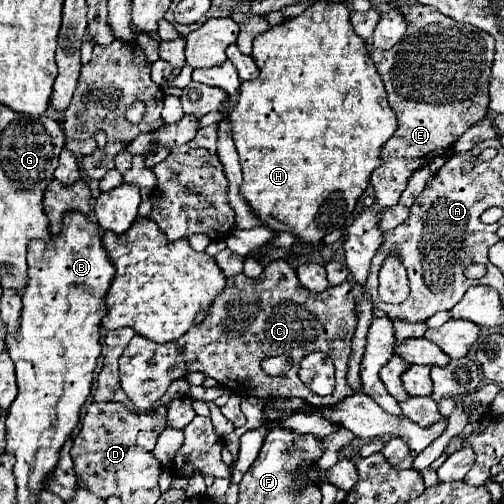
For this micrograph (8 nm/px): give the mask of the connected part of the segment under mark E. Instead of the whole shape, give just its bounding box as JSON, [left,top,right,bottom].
[344,5,494,285]

